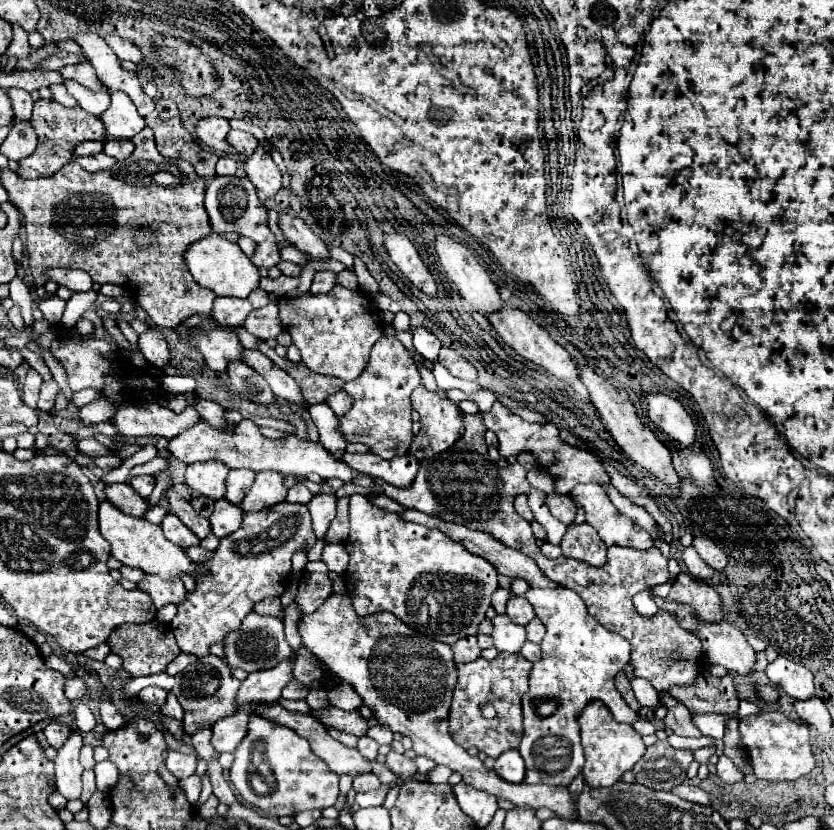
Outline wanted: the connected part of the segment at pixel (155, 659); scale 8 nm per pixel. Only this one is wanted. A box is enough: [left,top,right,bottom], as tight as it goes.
[107,621,181,677]

